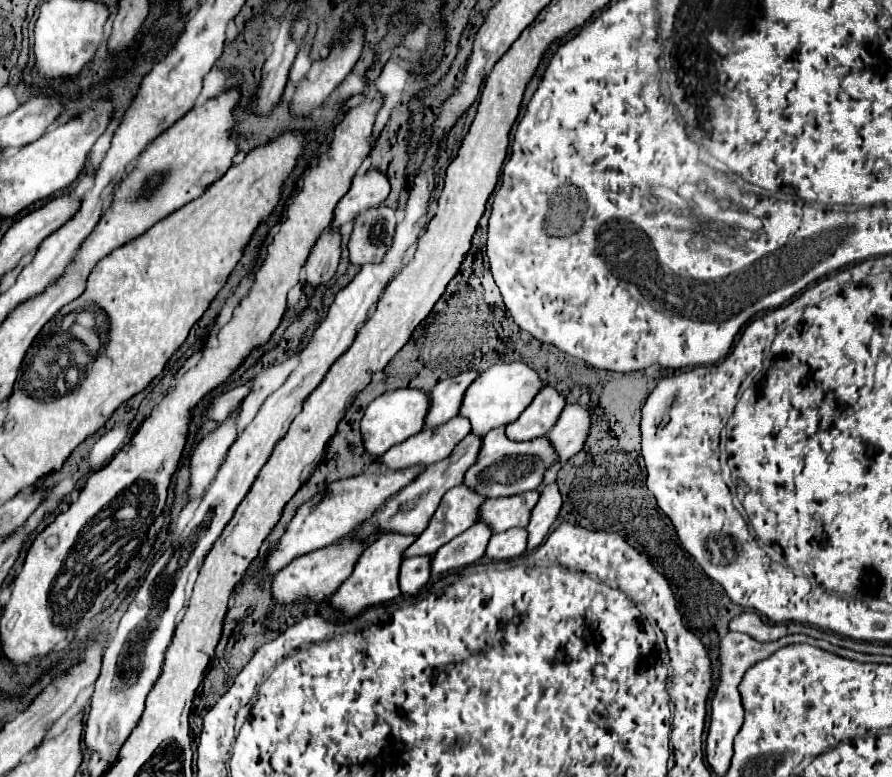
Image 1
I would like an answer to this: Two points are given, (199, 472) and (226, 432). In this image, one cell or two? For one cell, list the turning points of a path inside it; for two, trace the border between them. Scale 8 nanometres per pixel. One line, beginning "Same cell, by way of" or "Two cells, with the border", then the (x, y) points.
Same cell, by way of (215, 456)

